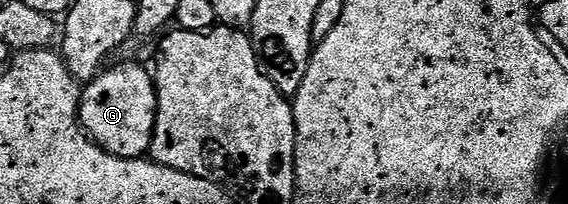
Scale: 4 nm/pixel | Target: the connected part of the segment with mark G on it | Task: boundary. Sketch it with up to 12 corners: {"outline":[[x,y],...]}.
{"outline":[[119,64],[82,89],[79,123],[109,154],[151,150],[152,73]]}

